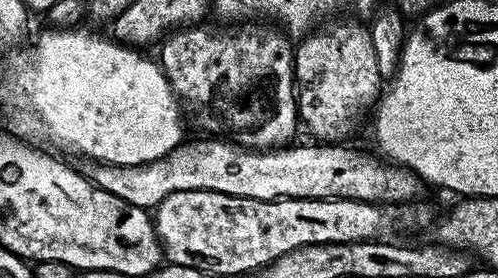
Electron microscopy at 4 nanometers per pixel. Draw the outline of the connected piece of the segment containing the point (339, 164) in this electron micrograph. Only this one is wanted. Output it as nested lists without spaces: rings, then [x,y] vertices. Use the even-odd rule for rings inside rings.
[[[186,140],[172,152],[163,154],[160,160],[144,162],[141,166],[112,166],[109,162],[86,160],[80,169],[95,186],[112,192],[112,196],[120,196],[120,200],[128,200],[128,204],[147,208],[157,208],[164,196],[184,190],[211,190],[269,202],[277,198],[347,198],[397,208],[417,203],[424,189],[422,179],[411,170],[373,153],[365,154],[346,146],[350,144],[287,144],[281,148],[244,152],[243,147],[226,141]]]

